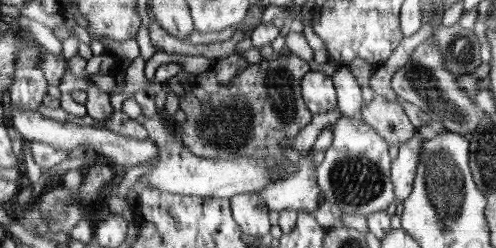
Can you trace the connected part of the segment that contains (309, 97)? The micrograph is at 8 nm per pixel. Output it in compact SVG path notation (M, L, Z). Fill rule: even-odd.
M310 70L301 80L301 95L311 114L327 113L337 107L333 79L317 70Z

